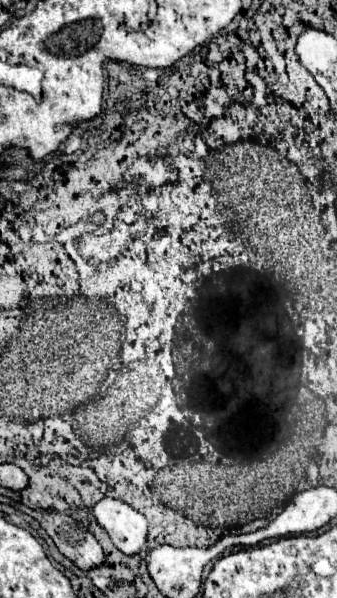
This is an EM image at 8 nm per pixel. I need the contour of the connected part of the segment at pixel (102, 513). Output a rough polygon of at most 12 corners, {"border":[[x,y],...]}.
{"border":[[105,497],[93,515],[119,551],[135,555],[147,539],[143,513]]}

